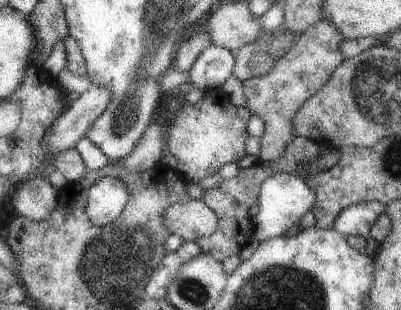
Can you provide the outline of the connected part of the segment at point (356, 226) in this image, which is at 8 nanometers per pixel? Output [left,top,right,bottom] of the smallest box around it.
[331,200,385,238]

